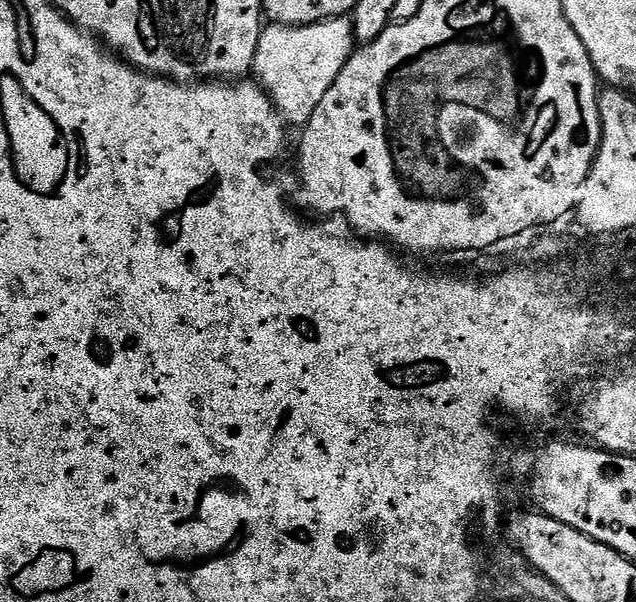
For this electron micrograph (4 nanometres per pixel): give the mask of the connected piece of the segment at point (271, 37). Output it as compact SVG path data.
M350 16L334 17L308 25L268 24L259 35L253 77L262 85L271 104L288 126L302 127L317 111L317 103L325 99L325 91L333 87L337 75L357 48Z

